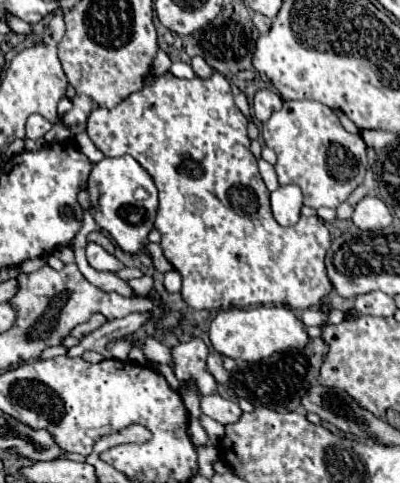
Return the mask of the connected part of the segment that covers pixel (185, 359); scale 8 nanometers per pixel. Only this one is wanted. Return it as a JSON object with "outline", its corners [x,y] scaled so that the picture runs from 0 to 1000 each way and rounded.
{"outline":[[[478,702],[473,710],[448,710],[428,718],[433,768],[443,785],[478,785],[493,793],[503,818],[543,814],[543,789],[518,768],[518,718],[503,702]]]}

